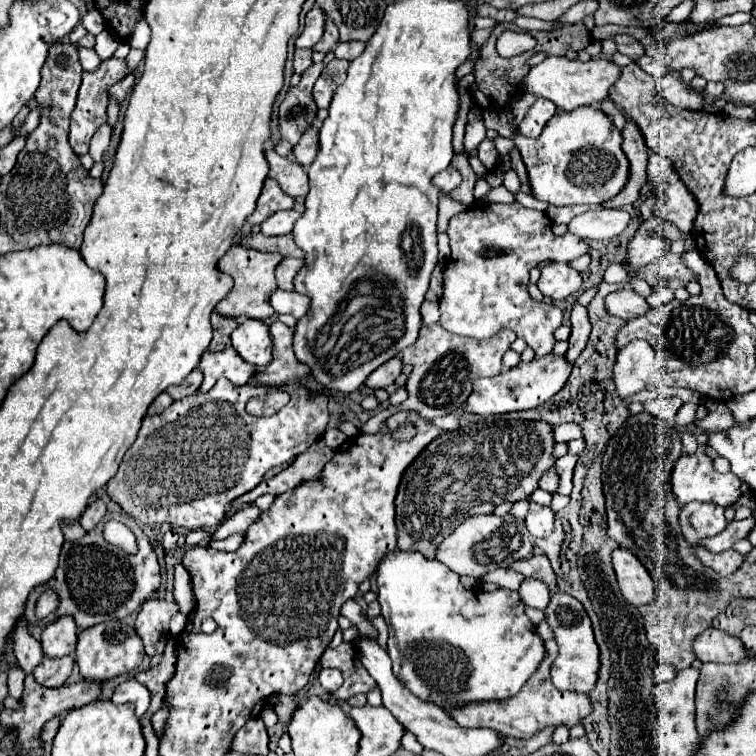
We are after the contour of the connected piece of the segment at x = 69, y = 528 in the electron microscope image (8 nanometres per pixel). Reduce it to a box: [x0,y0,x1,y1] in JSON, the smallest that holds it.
[63,522,86,542]

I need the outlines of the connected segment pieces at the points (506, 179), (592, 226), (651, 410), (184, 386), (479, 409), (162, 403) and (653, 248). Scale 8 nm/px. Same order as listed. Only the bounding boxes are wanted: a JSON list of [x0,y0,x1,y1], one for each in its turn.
[[503,169,520,194],[568,210,630,240],[644,398,682,420],[166,370,202,400],[464,352,572,416],[148,392,172,416],[626,230,666,272]]

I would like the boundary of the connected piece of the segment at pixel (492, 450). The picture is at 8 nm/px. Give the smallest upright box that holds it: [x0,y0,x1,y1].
[396,420,556,558]

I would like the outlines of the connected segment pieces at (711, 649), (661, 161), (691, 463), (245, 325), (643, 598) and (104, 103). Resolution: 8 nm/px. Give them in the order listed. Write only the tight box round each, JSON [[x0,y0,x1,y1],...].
[[694,628,748,662],[646,154,698,234],[672,446,740,506],[232,320,272,366],[612,548,654,608],[68,58,130,156]]

